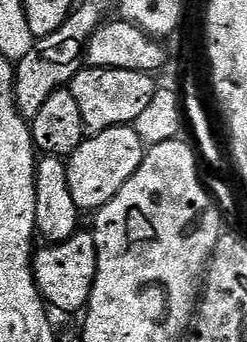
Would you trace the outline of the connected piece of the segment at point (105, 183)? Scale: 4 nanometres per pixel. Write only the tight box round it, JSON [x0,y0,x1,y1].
[67,126,146,213]

